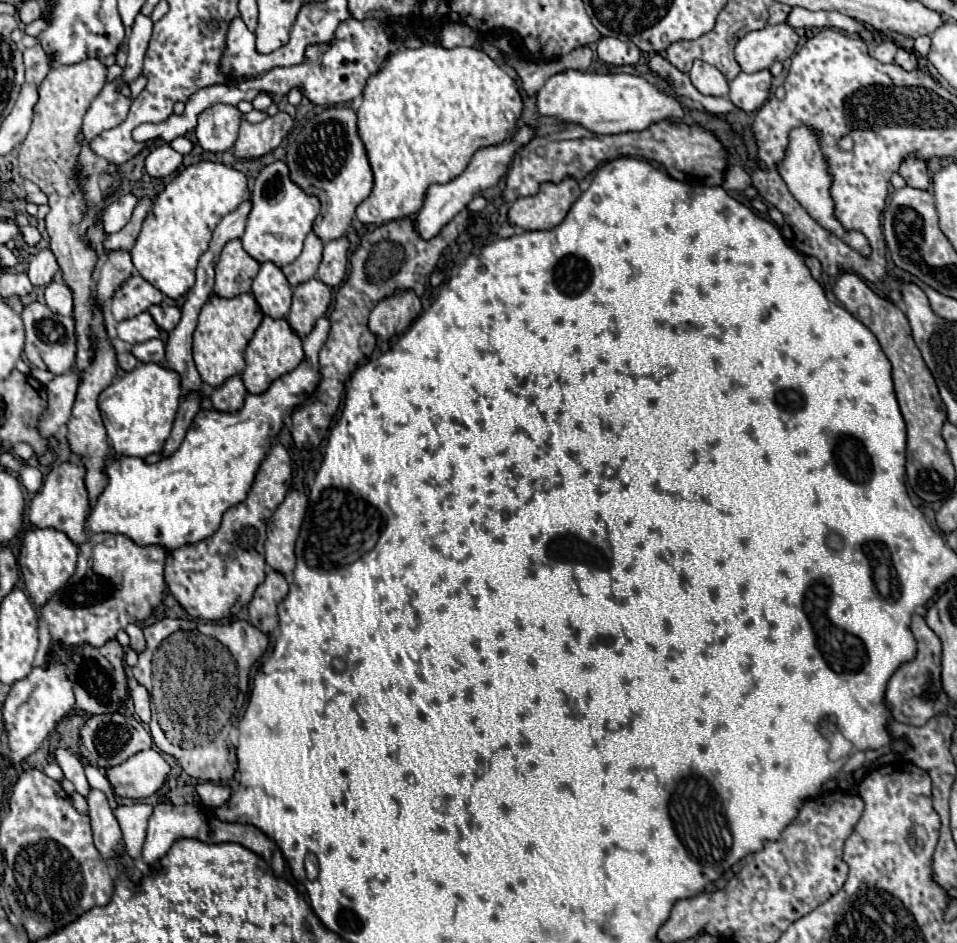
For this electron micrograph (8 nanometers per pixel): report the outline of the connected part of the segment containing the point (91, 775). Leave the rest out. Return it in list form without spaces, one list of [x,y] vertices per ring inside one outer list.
[[[84,765],[86,769],[86,777],[88,777],[88,783],[94,787],[94,789],[100,789],[106,797],[108,797],[108,803],[110,803],[110,807],[112,809],[116,809],[118,807],[118,803],[116,803],[116,797],[112,795],[112,787],[110,787],[110,783],[108,783],[108,779],[104,777],[104,773],[100,773],[100,769],[96,769],[96,767],[92,767],[92,765]]]

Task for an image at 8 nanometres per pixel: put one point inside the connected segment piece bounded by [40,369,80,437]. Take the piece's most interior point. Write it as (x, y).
(61, 390)

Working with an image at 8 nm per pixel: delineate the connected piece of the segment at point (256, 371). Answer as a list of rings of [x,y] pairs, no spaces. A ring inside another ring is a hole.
[[[264,317],[260,327],[256,329],[252,341],[246,347],[246,371],[242,373],[244,387],[248,393],[264,393],[274,379],[292,371],[304,359],[302,339],[290,329],[286,319],[270,319]]]

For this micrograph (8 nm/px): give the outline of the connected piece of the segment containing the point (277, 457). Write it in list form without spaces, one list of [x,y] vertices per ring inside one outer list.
[[[276,443],[262,461],[246,501],[230,507],[224,513],[220,529],[208,539],[172,549],[168,553],[164,571],[166,585],[190,617],[198,621],[218,621],[232,607],[244,607],[250,603],[256,587],[264,581],[264,541],[268,519],[282,503],[290,483],[290,457],[284,445]]]

